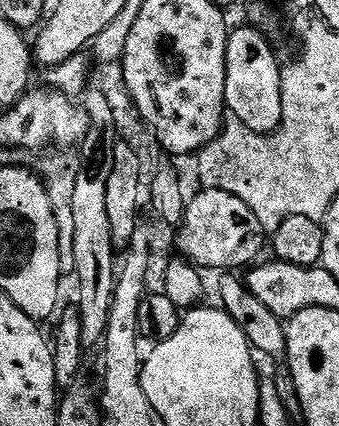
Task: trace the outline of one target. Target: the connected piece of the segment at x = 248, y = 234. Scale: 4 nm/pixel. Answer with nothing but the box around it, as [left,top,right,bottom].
[177,189,264,271]

